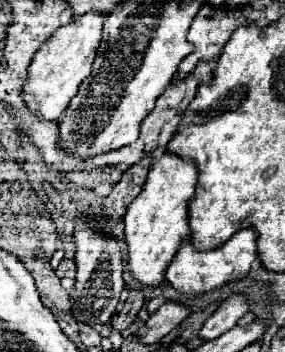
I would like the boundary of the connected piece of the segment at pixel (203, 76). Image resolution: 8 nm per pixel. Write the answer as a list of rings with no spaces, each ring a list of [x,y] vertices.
[[[198,63],[192,77],[196,77],[198,83],[208,83],[212,79],[212,65],[210,63]]]

